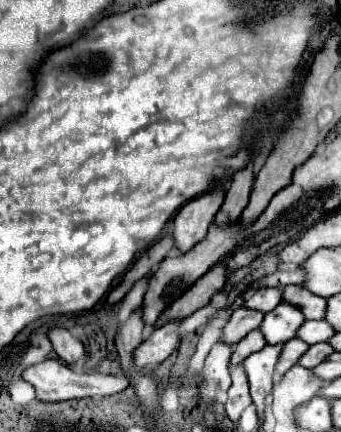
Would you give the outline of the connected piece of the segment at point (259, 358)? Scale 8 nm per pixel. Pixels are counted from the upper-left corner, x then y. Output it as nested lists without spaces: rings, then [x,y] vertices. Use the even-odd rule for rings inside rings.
[[[265,345],[261,351],[253,353],[241,363],[245,367],[251,399],[259,415],[263,413],[263,399],[271,393],[271,387],[273,387],[273,369],[281,353],[281,347],[283,345]]]

